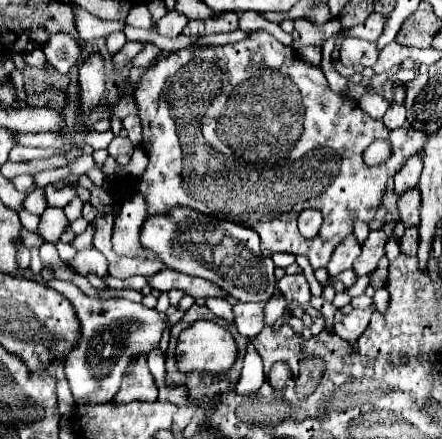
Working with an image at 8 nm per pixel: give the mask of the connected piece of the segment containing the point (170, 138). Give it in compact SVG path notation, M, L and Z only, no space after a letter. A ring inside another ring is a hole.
M254 31L244 41L238 41L238 43L232 43L232 45L204 45L204 47L180 49L180 51L168 55L166 59L160 59L154 67L150 67L146 71L146 75L142 77L138 89L134 91L134 97L136 97L136 103L138 103L138 117L142 119L142 149L148 155L148 167L146 167L146 171L140 177L134 177L134 179L132 177L120 177L116 181L114 191L112 191L114 205L120 205L132 193L140 193L140 195L144 195L146 205L148 205L146 215L162 215L162 213L168 213L172 207L188 207L188 209L194 209L198 213L204 213L204 215L210 215L210 217L216 217L216 219L232 219L236 223L240 223L240 225L248 225L250 229L254 229L260 235L260 239L262 239L262 243L260 243L262 255L272 255L272 253L278 253L278 251L292 253L292 255L306 255L314 269L326 267L330 257L332 257L332 251L338 247L338 243L342 243L342 239L348 233L352 233L352 217L360 217L364 223L374 219L376 209L378 209L378 205L382 201L382 195L384 195L384 189L386 189L388 175L396 173L398 165L402 165L402 161L406 161L406 157L412 157L414 153L422 153L424 151L424 143L426 143L426 135L416 131L416 129L412 129L410 125L404 125L400 129L386 129L386 125L382 121L368 117L358 107L358 103L354 99L350 99L346 95L332 93L332 89L328 87L328 81L326 81L326 77L324 77L320 67L304 63L296 55L294 49L284 47L280 41L276 41L266 31ZM194 131L200 131L202 141L206 141L206 145L210 149L192 149L192 135L194 135ZM374 139L386 139L392 145L392 157L386 163L382 163L382 165L370 167L370 165L366 165L362 161L362 153L364 153L364 149ZM222 159L238 161L238 163L230 163L232 167L230 165L226 167L226 163L222 165ZM308 207L318 209L324 215L322 229L320 229L320 233L314 239L304 239L300 235L300 231L298 231L298 225L296 225L296 219L298 219L300 211L304 211Z

